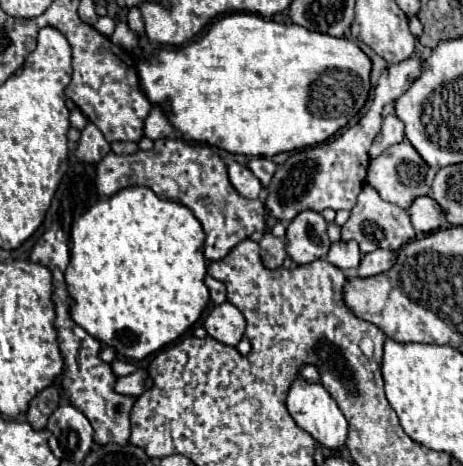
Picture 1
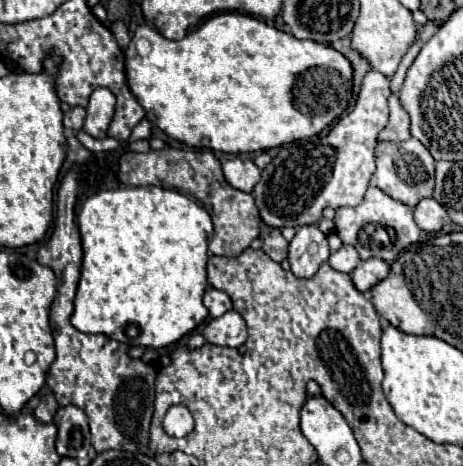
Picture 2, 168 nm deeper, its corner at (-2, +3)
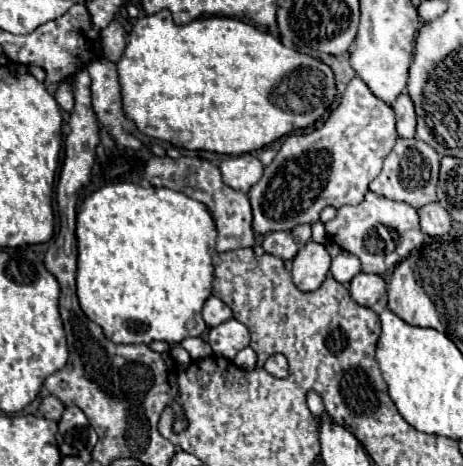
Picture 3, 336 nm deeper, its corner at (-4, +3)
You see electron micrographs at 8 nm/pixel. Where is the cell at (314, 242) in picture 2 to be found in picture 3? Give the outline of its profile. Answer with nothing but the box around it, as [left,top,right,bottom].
[293,242,331,292]

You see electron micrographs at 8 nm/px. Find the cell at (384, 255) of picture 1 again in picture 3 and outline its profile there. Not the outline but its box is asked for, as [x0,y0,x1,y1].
[349,274,385,308]

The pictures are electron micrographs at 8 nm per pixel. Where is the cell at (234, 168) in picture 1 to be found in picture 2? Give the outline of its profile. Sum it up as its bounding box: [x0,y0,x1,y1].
[223,156,261,192]

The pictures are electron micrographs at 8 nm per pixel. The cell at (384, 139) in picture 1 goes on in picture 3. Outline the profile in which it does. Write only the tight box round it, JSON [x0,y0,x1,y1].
[393,92,415,138]

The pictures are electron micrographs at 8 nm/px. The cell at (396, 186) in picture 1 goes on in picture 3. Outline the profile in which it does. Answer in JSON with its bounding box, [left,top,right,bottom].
[369,138,441,210]

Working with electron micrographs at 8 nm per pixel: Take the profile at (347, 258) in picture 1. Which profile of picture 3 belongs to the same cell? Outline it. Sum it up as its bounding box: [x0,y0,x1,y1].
[331,252,361,284]

